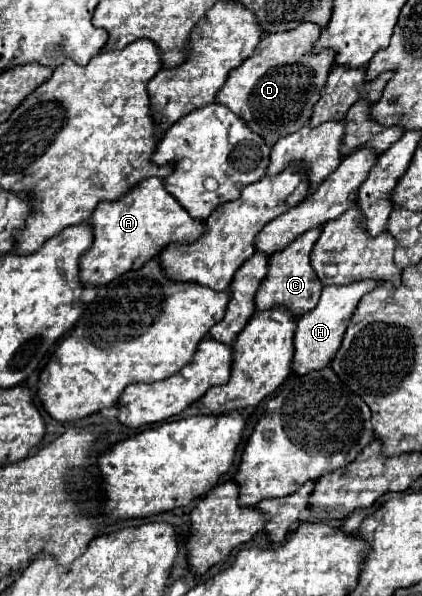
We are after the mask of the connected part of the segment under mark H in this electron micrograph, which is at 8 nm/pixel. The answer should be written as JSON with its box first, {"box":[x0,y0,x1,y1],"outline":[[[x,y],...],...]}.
{"box":[294,280,378,374],"outline":[[[356,280],[356,282],[350,282],[346,286],[326,286],[322,290],[322,296],[316,304],[314,310],[302,314],[298,318],[298,328],[296,328],[296,336],[294,336],[294,348],[296,348],[296,354],[294,354],[294,372],[296,374],[306,374],[306,372],[312,372],[312,370],[318,370],[322,366],[328,366],[334,358],[334,354],[338,352],[338,346],[342,344],[342,334],[346,332],[346,326],[360,302],[360,298],[374,290],[378,286],[378,280]]]}

